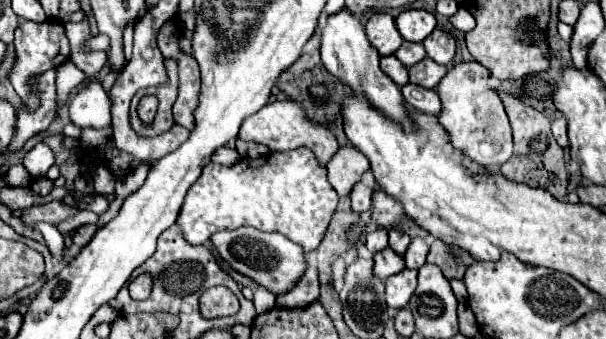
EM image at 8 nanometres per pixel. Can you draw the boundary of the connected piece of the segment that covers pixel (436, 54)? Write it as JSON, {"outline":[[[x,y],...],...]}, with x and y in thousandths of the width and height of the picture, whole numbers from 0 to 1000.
{"outline":[[[719,83],[706,112],[700,112],[696,130],[703,142],[703,159],[723,189],[739,189],[749,171],[752,124],[739,94],[733,94],[726,83]]]}

